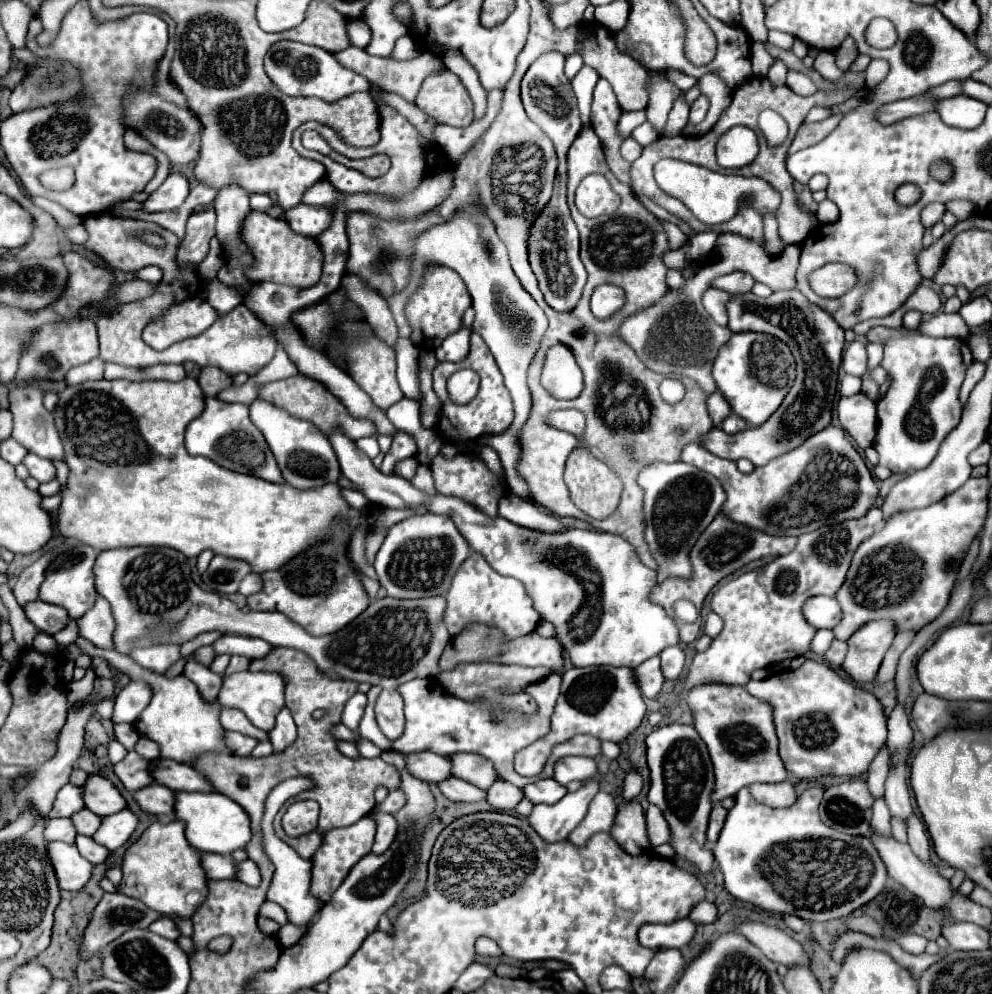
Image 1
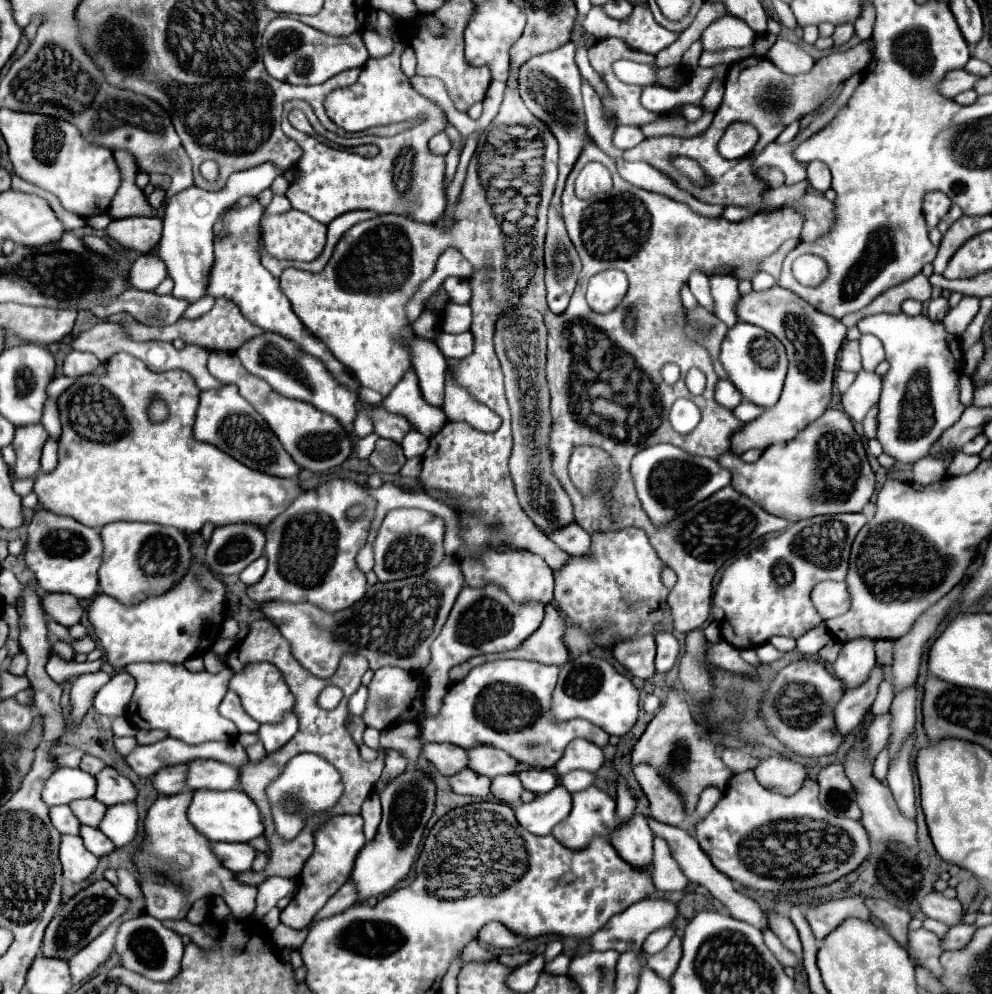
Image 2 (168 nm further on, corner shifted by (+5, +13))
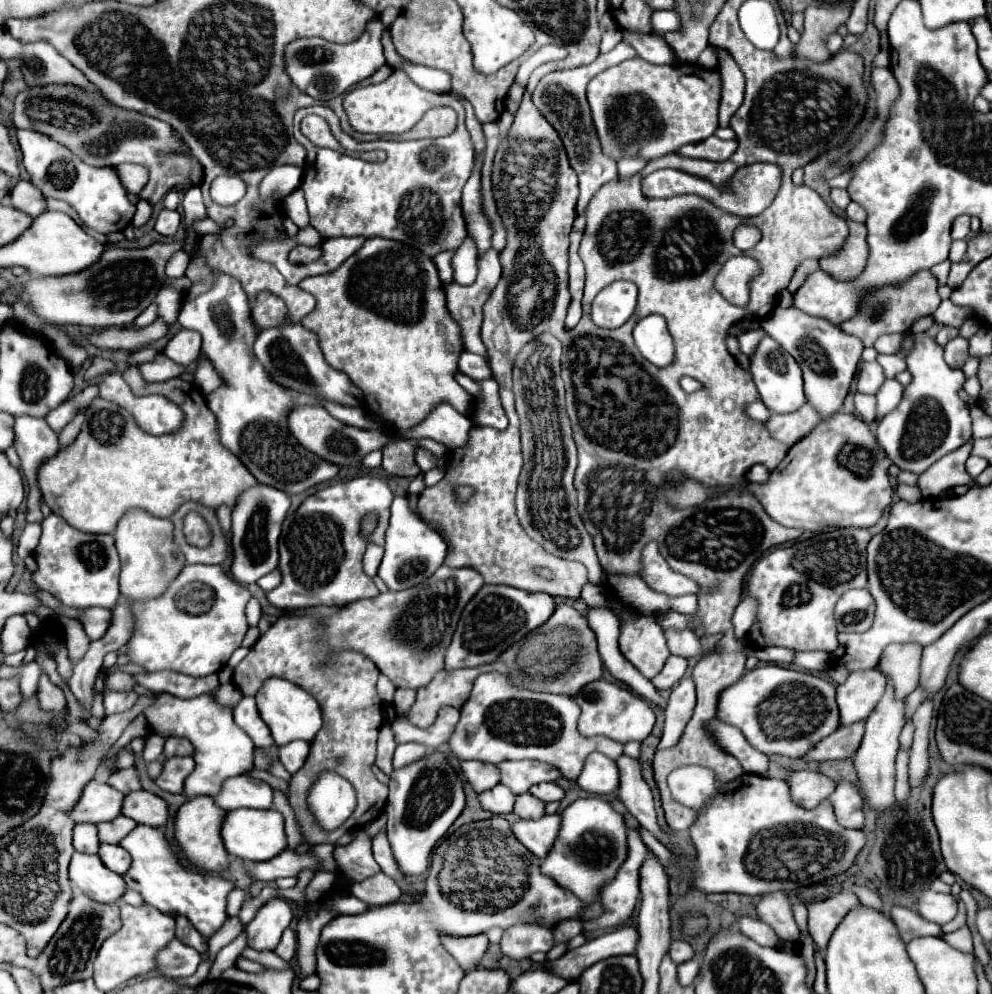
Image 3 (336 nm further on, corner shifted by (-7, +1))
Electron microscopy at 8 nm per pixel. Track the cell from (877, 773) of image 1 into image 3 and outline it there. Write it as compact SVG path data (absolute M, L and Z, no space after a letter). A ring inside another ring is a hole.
M904 643L904 645L888 645L880 657L882 671L890 677L894 687L894 697L904 699L908 697L918 683L920 673L920 655L922 647L916 643Z

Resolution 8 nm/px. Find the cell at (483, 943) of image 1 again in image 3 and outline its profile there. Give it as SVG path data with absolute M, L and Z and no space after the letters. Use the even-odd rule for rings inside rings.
M516 925L504 931L500 949L512 959L526 959L532 953L548 953L552 949L552 931L540 925Z

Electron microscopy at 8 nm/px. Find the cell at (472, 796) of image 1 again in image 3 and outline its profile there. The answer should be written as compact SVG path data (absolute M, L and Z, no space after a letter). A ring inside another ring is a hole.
M496 785L484 793L478 795L478 801L480 805L494 813L494 815L506 815L506 813L512 813L512 807L514 807L514 793L508 791L508 787L504 785Z

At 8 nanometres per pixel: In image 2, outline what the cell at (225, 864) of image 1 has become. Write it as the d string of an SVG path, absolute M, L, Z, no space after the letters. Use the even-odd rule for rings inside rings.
M214 843L214 853L224 861L224 867L240 873L252 869L258 849L248 843Z

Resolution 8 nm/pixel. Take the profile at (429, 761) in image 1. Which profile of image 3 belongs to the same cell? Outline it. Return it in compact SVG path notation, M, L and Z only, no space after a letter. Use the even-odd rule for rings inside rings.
M460 761L462 777L472 785L476 793L482 793L494 785L500 783L498 767L492 763L480 763L480 761Z

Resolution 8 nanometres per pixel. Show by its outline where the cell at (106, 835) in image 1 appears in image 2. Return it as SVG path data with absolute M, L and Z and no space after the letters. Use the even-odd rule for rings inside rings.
M134 803L112 805L100 823L100 831L112 839L116 847L130 845L138 835L138 811Z

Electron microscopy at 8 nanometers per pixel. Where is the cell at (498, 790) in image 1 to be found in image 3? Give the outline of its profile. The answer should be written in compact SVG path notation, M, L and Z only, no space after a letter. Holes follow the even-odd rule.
M522 793L516 797L514 813L520 819L540 819L544 815L544 803L536 799L532 793Z

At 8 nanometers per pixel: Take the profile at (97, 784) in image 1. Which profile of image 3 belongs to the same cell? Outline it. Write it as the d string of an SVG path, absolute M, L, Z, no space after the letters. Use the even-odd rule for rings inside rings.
M130 791L124 795L122 803L122 815L134 819L136 823L160 827L168 819L168 807L166 803L148 791Z

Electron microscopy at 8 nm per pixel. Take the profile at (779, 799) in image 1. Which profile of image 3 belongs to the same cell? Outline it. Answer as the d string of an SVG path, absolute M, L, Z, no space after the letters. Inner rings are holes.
M790 771L786 783L790 787L792 801L806 809L816 807L836 789L836 783L818 771Z

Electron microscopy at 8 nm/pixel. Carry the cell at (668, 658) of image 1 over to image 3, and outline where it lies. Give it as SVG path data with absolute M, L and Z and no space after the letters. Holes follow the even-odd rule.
M670 655L668 661L666 661L666 665L664 665L664 669L656 675L656 679L652 679L654 687L656 687L658 691L662 691L662 689L672 689L672 687L682 679L686 667L688 667L688 661L686 661L684 657Z

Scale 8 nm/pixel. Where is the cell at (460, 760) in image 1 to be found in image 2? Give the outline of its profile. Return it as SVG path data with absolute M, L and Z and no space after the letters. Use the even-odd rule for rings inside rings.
M480 745L480 747L470 749L468 757L470 757L468 767L476 773L490 777L490 779L494 779L496 775L508 775L508 773L518 771L516 759L512 759L502 749L496 749L496 747L490 747L490 745Z

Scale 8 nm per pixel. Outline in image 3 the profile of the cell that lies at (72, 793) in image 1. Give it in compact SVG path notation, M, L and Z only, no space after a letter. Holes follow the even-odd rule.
M92 779L86 783L80 799L70 809L70 817L76 823L100 823L120 815L124 793L116 791L104 781Z

